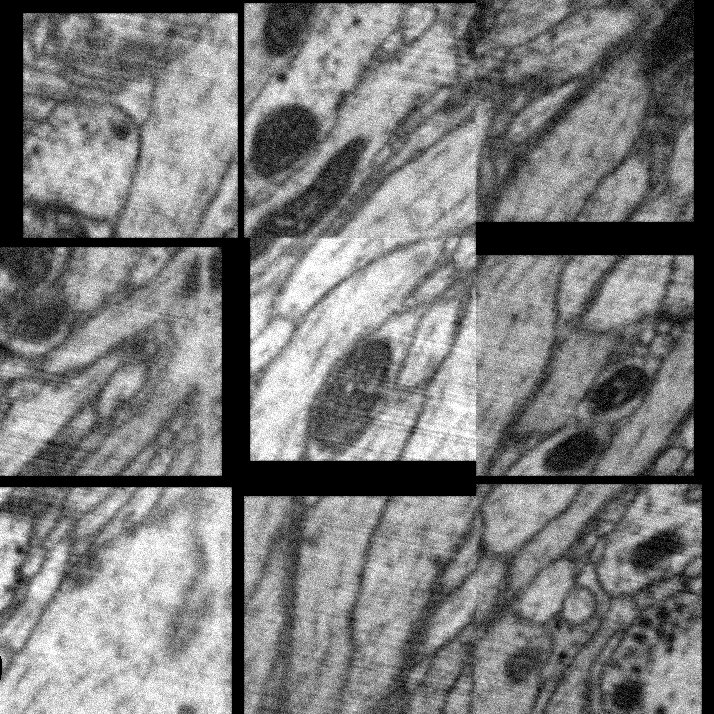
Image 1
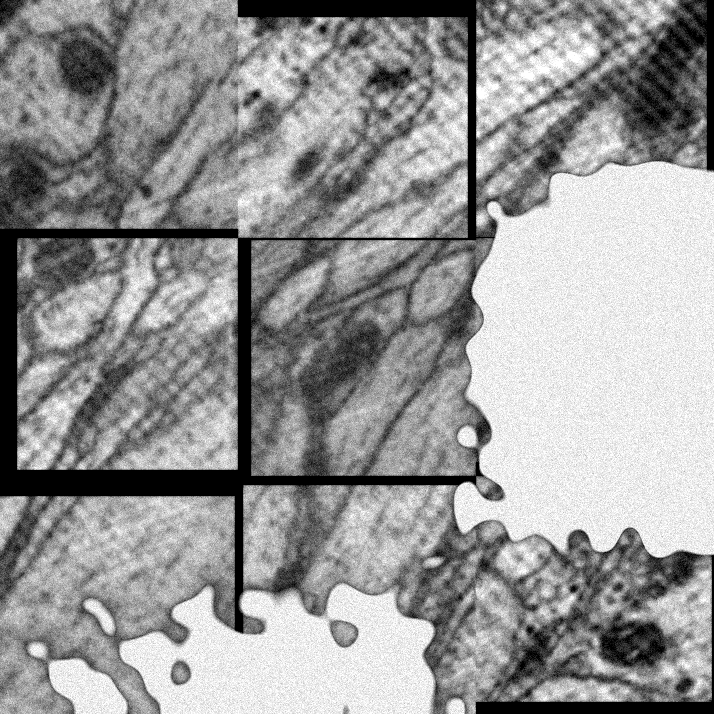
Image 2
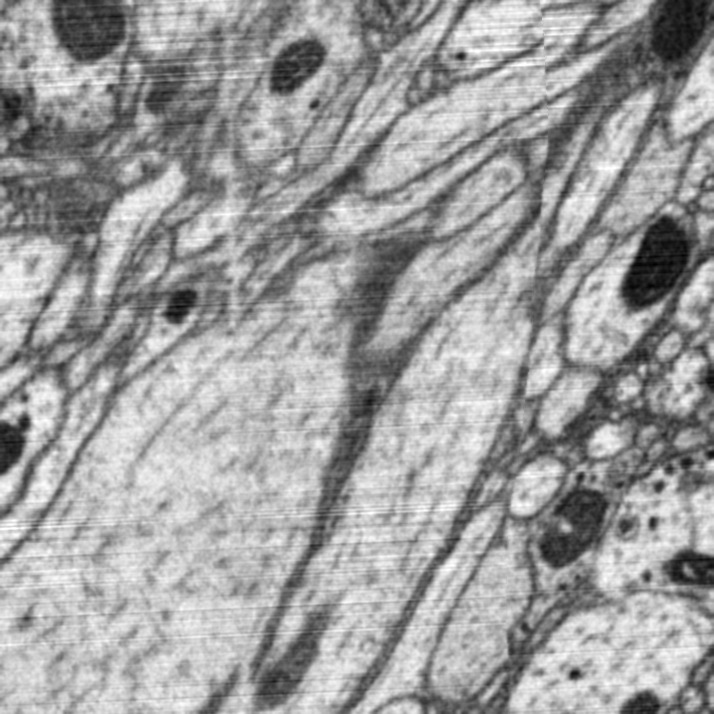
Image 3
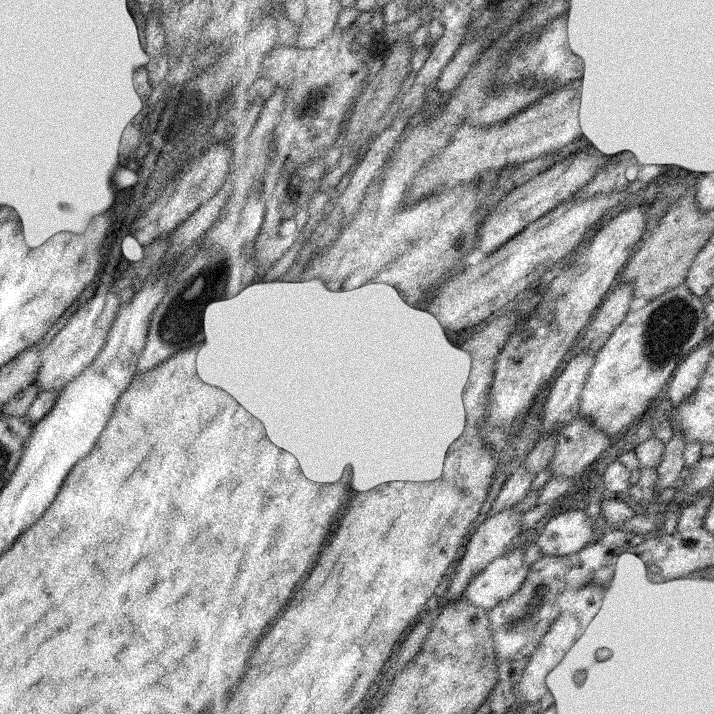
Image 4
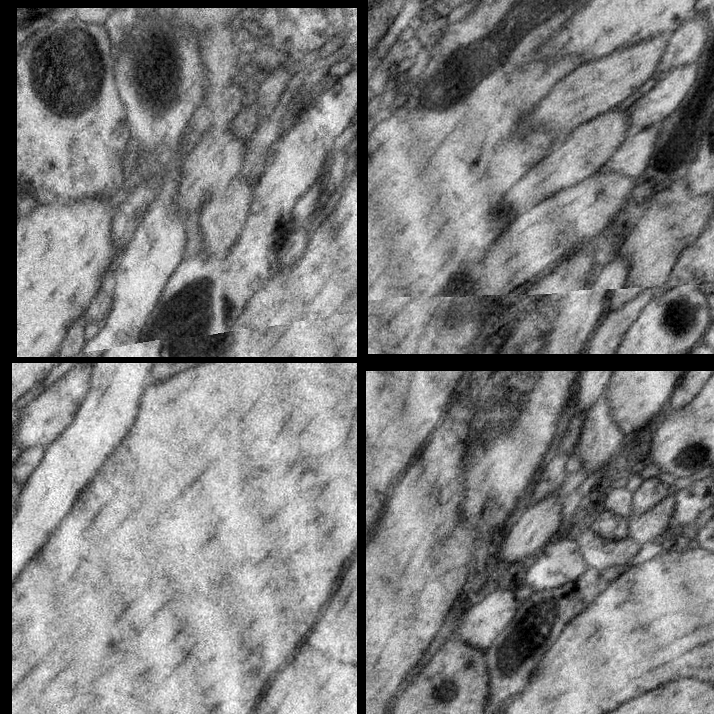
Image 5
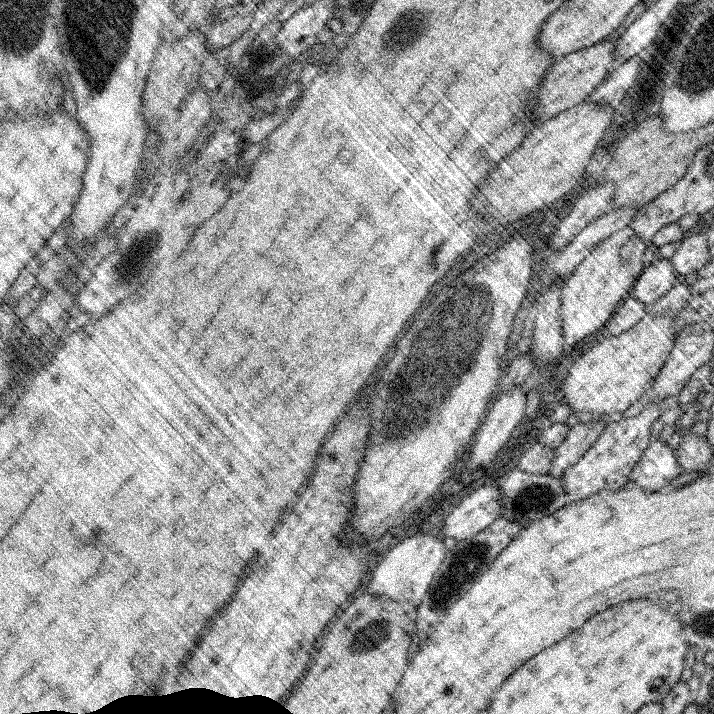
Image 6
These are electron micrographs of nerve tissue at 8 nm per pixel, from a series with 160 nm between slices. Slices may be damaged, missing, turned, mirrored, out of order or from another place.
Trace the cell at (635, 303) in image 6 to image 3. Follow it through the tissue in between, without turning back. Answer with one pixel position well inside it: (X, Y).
(699, 294)

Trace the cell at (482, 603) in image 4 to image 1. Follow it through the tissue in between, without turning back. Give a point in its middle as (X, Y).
(545, 599)

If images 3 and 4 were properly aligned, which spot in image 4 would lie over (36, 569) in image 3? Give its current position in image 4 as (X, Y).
(17, 587)

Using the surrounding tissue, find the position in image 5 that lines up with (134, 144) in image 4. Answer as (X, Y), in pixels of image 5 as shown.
(112, 179)

